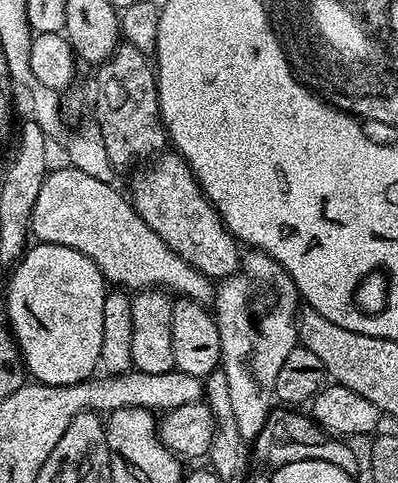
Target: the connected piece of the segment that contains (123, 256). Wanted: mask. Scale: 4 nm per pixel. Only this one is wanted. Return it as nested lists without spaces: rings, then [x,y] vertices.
[[[70,166],[59,168],[56,172],[55,169],[48,171],[41,191],[37,193],[37,203],[33,205],[30,235],[44,244],[69,246],[85,254],[95,263],[104,281],[111,283],[112,280],[115,283],[112,285],[120,289],[158,288],[184,300],[196,300],[201,305],[210,305],[215,299],[216,289],[211,277],[189,266],[189,262],[185,262],[181,254],[173,254],[173,250],[169,250],[169,246],[165,246],[165,242],[161,242],[161,238],[157,238],[157,234],[149,230],[149,226],[139,217],[130,199],[124,193],[122,196],[115,186],[114,183],[101,178],[92,178],[90,174],[81,174],[81,170]]]

